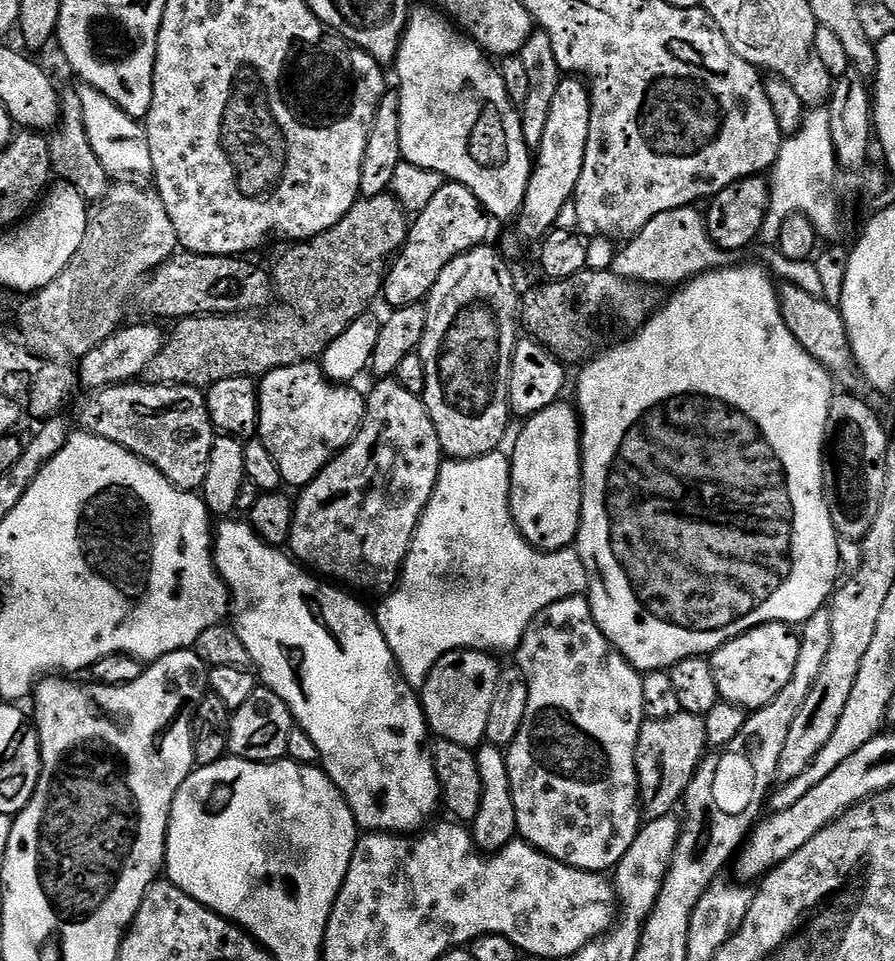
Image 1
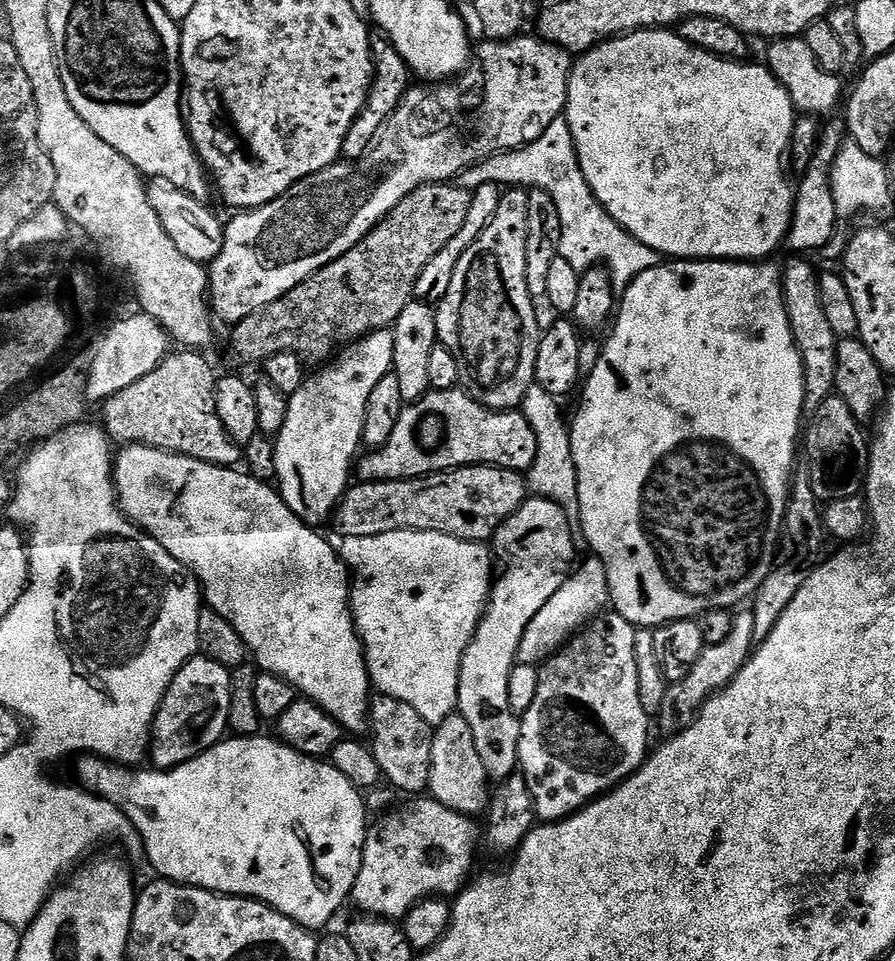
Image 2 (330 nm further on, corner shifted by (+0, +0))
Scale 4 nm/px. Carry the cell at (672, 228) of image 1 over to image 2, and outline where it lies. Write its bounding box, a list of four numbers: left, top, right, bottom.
[460,117,662,293]

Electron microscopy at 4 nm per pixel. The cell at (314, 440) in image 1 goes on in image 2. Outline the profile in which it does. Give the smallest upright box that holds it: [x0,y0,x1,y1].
[358,390,537,482]

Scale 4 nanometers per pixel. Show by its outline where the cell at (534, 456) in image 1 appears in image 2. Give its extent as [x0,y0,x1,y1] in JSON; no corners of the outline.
[456,498,572,782]

